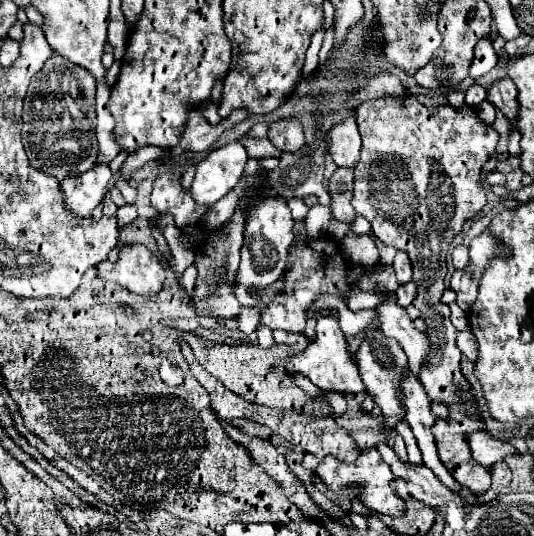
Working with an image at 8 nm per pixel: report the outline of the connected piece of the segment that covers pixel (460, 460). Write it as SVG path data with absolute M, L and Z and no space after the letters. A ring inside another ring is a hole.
M411 93L400 98L383 95L383 99L365 101L359 105L355 119L363 147L353 167L355 191L351 203L355 213L371 223L377 239L405 251L413 263L413 283L417 285L413 305L421 311L421 319L427 325L425 335L429 339L429 359L421 365L419 379L431 401L449 407L449 423L441 423L441 419L433 423L439 459L461 487L471 493L483 493L491 485L491 473L487 467L473 463L465 433L469 429L485 431L485 421L479 415L479 405L469 381L461 373L461 351L455 345L457 329L449 319L449 305L441 303L441 297L445 291L443 279L447 273L445 257L449 243L463 229L465 221L477 215L487 203L479 173L483 163L495 153L499 133L495 133L491 125L479 121L471 105L463 105L461 109L451 105L429 109Z

